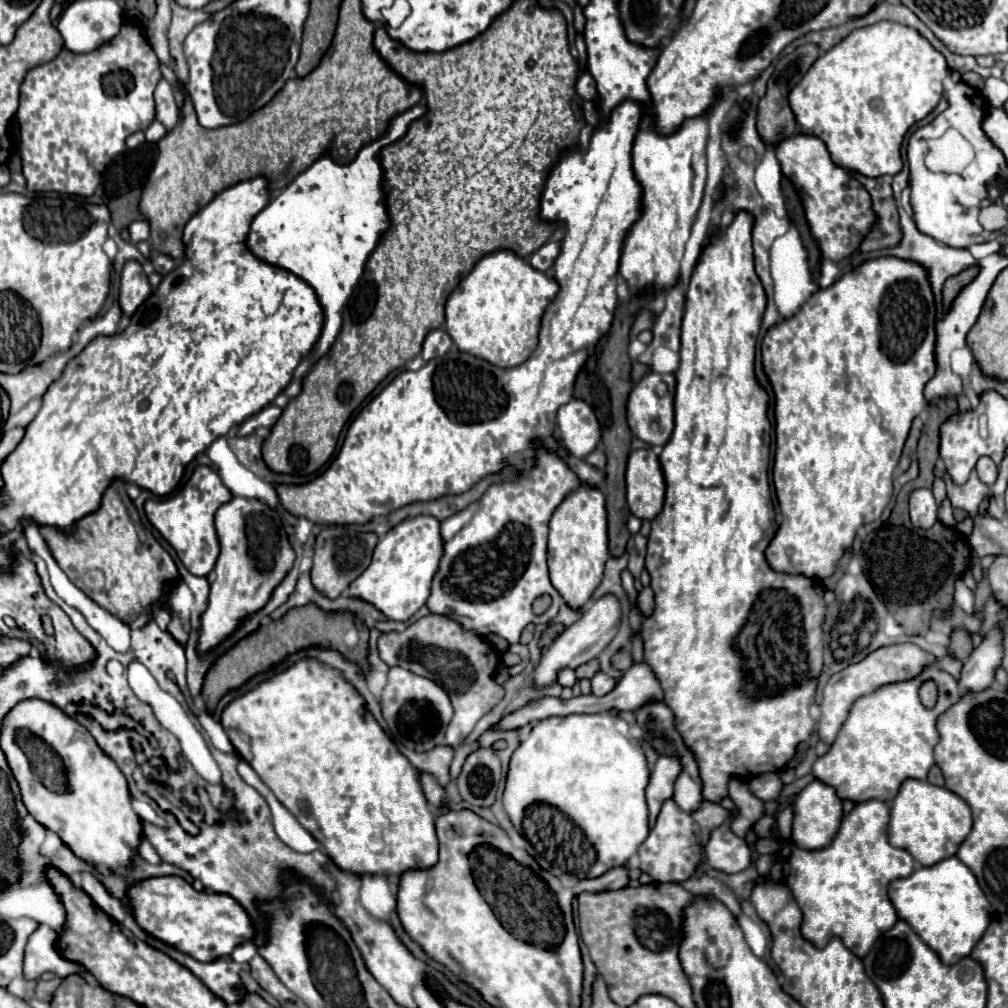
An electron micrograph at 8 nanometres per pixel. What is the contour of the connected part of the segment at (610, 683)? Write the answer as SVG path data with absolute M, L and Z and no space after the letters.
M596 672L590 682L592 682L592 694L594 694L594 696L604 696L604 694L608 694L608 692L616 686L614 678L610 678L610 676L604 674L604 672Z

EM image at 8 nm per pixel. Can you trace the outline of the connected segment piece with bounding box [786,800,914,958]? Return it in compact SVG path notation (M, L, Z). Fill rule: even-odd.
M860 802L844 816L830 846L814 852L790 846L786 876L802 910L800 934L816 948L824 948L830 938L840 938L850 952L864 958L876 938L896 924L898 916L888 900L886 888L892 880L914 872L914 858L906 850L890 846L888 818L890 808L884 802Z

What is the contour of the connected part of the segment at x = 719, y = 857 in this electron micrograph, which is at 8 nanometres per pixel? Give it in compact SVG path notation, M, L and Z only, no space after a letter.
M730 826L710 832L706 842L706 862L714 870L742 872L750 866L750 848L744 838L738 838Z

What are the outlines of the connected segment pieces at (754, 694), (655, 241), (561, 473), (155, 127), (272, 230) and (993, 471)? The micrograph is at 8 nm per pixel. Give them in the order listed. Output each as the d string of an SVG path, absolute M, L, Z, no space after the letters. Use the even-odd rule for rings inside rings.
M738 212L730 228L722 238L716 238L716 244L704 248L698 266L690 278L690 286L686 292L686 314L682 322L682 348L680 348L680 368L676 372L676 400L674 414L676 426L674 432L660 454L664 478L666 478L666 502L662 512L652 520L652 532L648 536L648 554L646 554L646 570L652 578L652 590L656 596L656 608L650 618L642 618L642 640L644 640L644 660L650 664L656 674L662 690L664 702L672 708L676 718L676 730L682 734L686 746L692 750L700 780L702 780L702 796L708 802L720 804L722 798L728 796L728 780L730 778L752 778L766 772L782 770L794 756L796 746L814 732L814 720L810 718L810 706L814 704L814 692L818 674L822 670L822 624L826 616L824 590L806 576L790 576L774 572L766 558L764 550L772 536L776 534L778 524L774 522L774 506L770 500L768 486L768 462L770 462L770 422L766 416L768 410L768 394L754 376L754 352L756 352L756 336L760 332L762 314L766 306L764 288L754 272L752 260L752 216L748 212Z
M644 112L640 120L632 146L632 170L642 186L642 208L638 220L630 226L624 238L620 256L620 272L626 278L630 292L642 292L650 286L662 290L664 286L672 286L680 276L684 246L706 186L708 114L710 112L704 112L696 118L684 120L670 136L656 132L654 114Z
M544 446L536 448L536 460L530 468L516 470L514 466L506 466L504 470L514 472L520 478L492 484L480 500L468 504L464 510L456 512L454 516L442 522L444 556L440 560L438 574L432 580L432 594L426 604L430 612L448 614L464 628L474 630L480 636L498 634L506 638L510 644L516 644L520 640L522 630L528 624L548 624L558 614L558 608L562 604L562 596L552 586L548 576L548 566L546 566L548 522L552 512L558 508L558 504L580 486L580 480L570 470L566 460L558 456L558 452L546 450ZM542 594L550 594L552 604L542 616L536 616L532 612L532 602Z
M154 120L154 122L146 128L146 140L148 140L148 142L158 142L164 134L166 134L166 128L164 128L164 124L158 122L158 120Z
M416 104L408 112L396 116L396 120L390 124L390 130L364 146L348 164L340 164L330 156L318 158L310 168L296 176L284 188L284 192L276 194L252 220L246 240L252 254L274 266L294 272L318 294L326 320L322 336L314 348L316 356L322 356L332 346L332 340L340 332L342 308L358 284L370 252L390 228L386 194L382 186L384 170L380 164L380 150L400 140L410 122L420 118L424 112L426 104Z
M982 456L976 464L976 472L980 476L980 480L988 486L992 486L996 482L996 474L998 474L998 466L994 464L994 460L990 456Z

